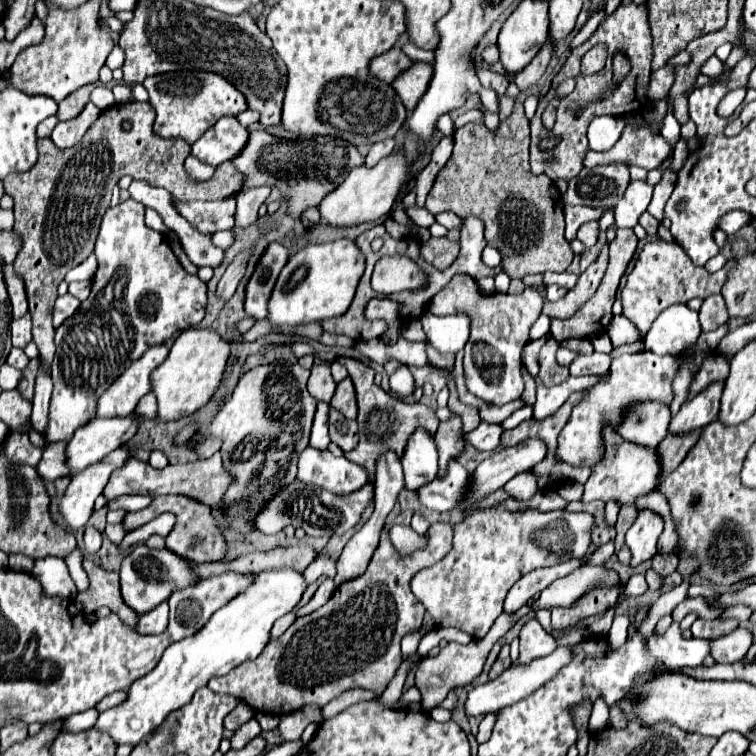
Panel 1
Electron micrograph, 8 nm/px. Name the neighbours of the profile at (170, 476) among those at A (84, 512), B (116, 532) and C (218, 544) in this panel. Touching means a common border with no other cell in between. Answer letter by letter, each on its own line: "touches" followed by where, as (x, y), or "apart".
A: touches (111, 473)
B: apart
C: touches (187, 496)

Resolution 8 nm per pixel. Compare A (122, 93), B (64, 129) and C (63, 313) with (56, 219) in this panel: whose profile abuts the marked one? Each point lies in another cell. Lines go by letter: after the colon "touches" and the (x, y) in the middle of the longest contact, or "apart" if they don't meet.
A: touches (124, 102)
B: touches (76, 142)
C: touches (52, 312)

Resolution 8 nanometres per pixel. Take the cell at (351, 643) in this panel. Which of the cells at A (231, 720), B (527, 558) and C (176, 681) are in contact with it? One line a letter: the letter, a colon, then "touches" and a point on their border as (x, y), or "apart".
A: touches (248, 705)
B: touches (424, 568)
C: touches (240, 664)

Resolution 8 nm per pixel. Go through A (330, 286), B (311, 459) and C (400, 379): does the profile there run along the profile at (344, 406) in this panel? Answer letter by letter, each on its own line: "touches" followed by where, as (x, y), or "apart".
A: apart
B: apart
C: apart

